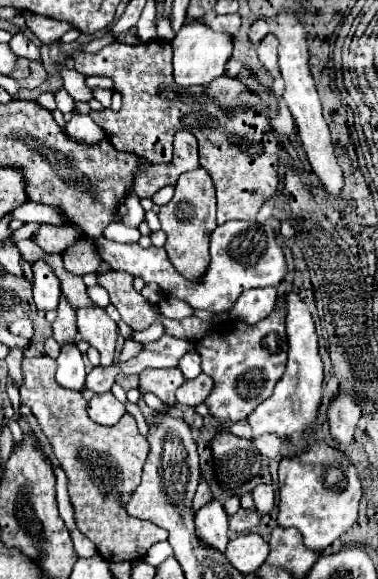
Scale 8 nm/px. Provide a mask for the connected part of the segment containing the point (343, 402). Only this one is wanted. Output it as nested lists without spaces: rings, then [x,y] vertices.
[[[337,392],[329,406],[329,430],[333,442],[339,446],[347,446],[353,442],[353,434],[357,422],[361,418],[361,408],[353,402],[347,392]]]

